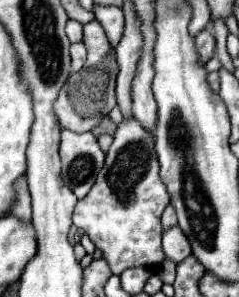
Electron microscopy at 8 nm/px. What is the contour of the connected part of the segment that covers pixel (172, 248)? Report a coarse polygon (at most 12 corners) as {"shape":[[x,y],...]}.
{"shape":[[177,226],[163,232],[163,252],[175,264],[191,254]]}

